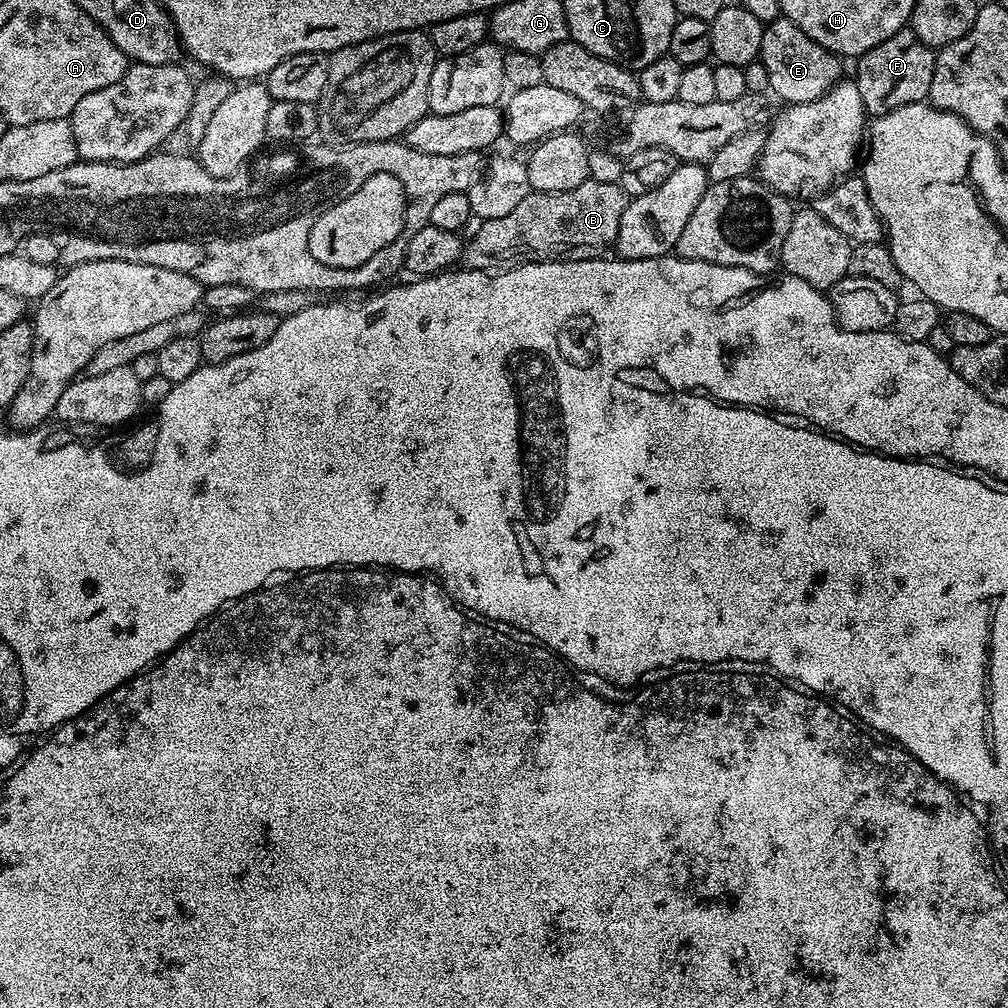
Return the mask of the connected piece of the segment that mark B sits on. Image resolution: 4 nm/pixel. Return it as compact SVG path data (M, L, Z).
M587 180L582 182L582 186L574 186L574 190L562 190L561 192L529 192L526 198L522 198L522 202L518 202L518 206L514 206L514 210L510 210L510 214L505 214L502 218L490 218L483 221L479 225L480 229L473 234L472 237L467 237L464 245L464 254L462 257L462 264L465 269L475 270L477 272L490 272L493 273L497 270L506 268L517 268L523 264L541 264L547 260L595 260L603 257L604 252L613 247L616 243L616 235L618 234L618 222L622 222L622 212L626 210L629 197L625 196L619 184L611 184L610 182L594 182Z

